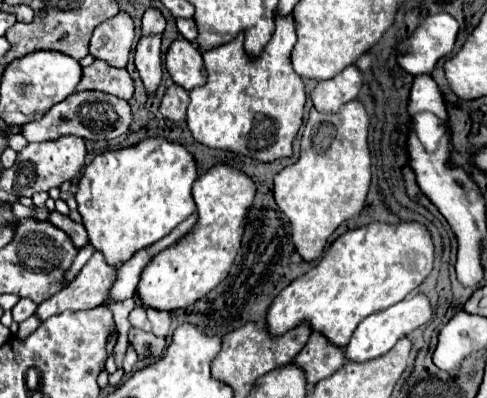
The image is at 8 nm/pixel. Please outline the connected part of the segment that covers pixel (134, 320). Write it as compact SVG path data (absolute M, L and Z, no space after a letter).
M135 307L129 314L129 321L133 327L150 332L152 327L147 318L146 311L141 307Z

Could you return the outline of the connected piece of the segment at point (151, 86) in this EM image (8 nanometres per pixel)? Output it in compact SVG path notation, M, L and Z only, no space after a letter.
M162 34L142 36L136 46L136 68L148 94L154 94L162 80Z

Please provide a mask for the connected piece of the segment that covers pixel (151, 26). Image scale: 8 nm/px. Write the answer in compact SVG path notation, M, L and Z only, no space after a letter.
M150 6L142 18L142 34L160 34L164 32L164 28L166 28L164 14L158 8Z

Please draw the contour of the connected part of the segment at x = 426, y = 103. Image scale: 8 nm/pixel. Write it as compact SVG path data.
M416 76L410 90L410 114L432 112L438 114L442 124L448 120L448 106L444 100L444 92L432 80L432 76Z

